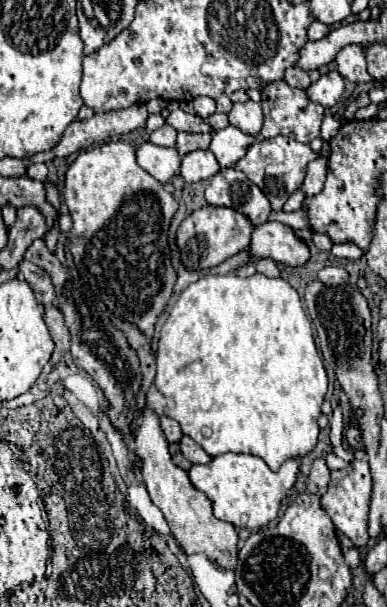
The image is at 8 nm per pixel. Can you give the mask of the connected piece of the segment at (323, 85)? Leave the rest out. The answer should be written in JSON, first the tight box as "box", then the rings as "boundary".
{"box":[306,71,344,107],"boundary":[[[330,71],[322,75],[316,83],[306,89],[306,95],[312,103],[320,103],[322,107],[332,107],[344,93],[344,79],[338,71]]]}

